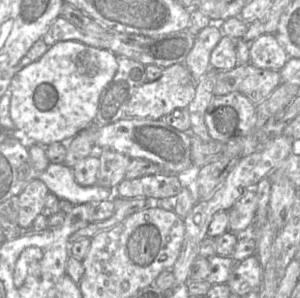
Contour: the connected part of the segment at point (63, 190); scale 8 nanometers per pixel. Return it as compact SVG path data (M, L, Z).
M50 163L39 175L39 179L45 183L50 193L73 205L99 203L115 196L115 188L79 185L75 180L72 168L65 164Z

